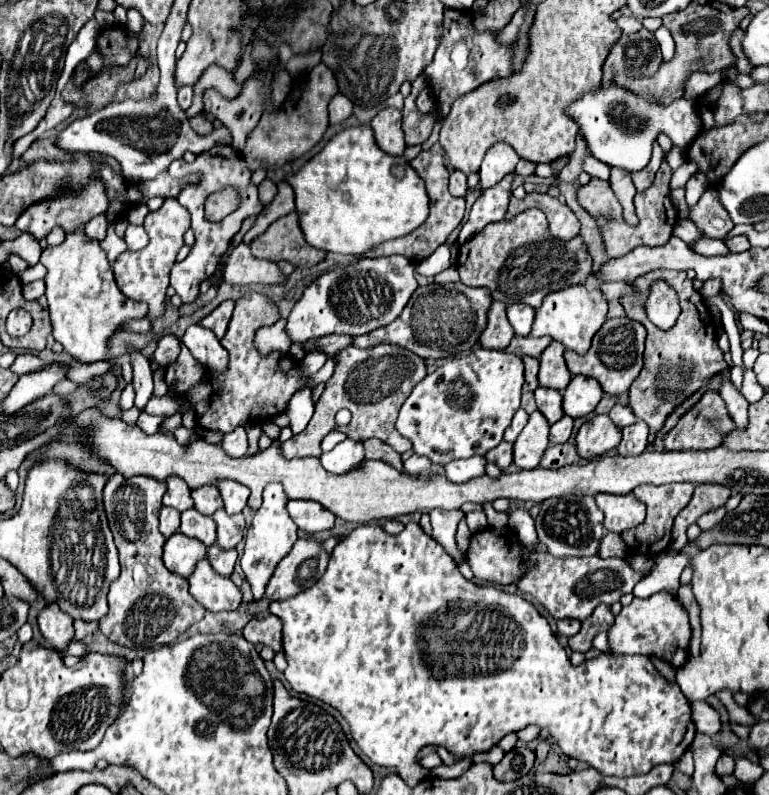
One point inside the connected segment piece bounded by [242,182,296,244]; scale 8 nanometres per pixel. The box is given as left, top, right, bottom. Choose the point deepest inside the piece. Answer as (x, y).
(283, 204)

